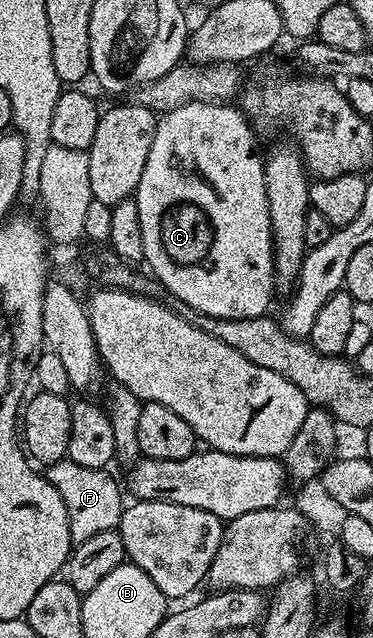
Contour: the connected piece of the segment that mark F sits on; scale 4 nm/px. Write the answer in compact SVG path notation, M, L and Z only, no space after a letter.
M68 458L47 468L46 476L52 486L62 496L70 519L73 544L85 542L100 531L117 528L123 513L124 499L119 485L108 473L109 470L79 466Z

